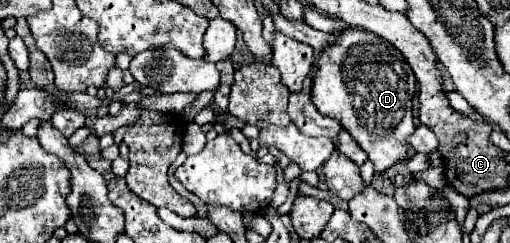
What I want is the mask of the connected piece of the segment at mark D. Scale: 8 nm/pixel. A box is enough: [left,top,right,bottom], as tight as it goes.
[311,28,415,174]

